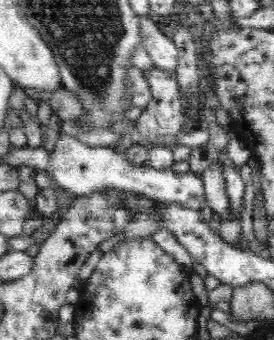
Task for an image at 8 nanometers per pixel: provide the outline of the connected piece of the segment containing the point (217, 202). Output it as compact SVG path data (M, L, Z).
M219 162L208 166L201 174L204 184L206 210L213 210L219 214L221 224L228 219L226 182L223 178L223 164Z

